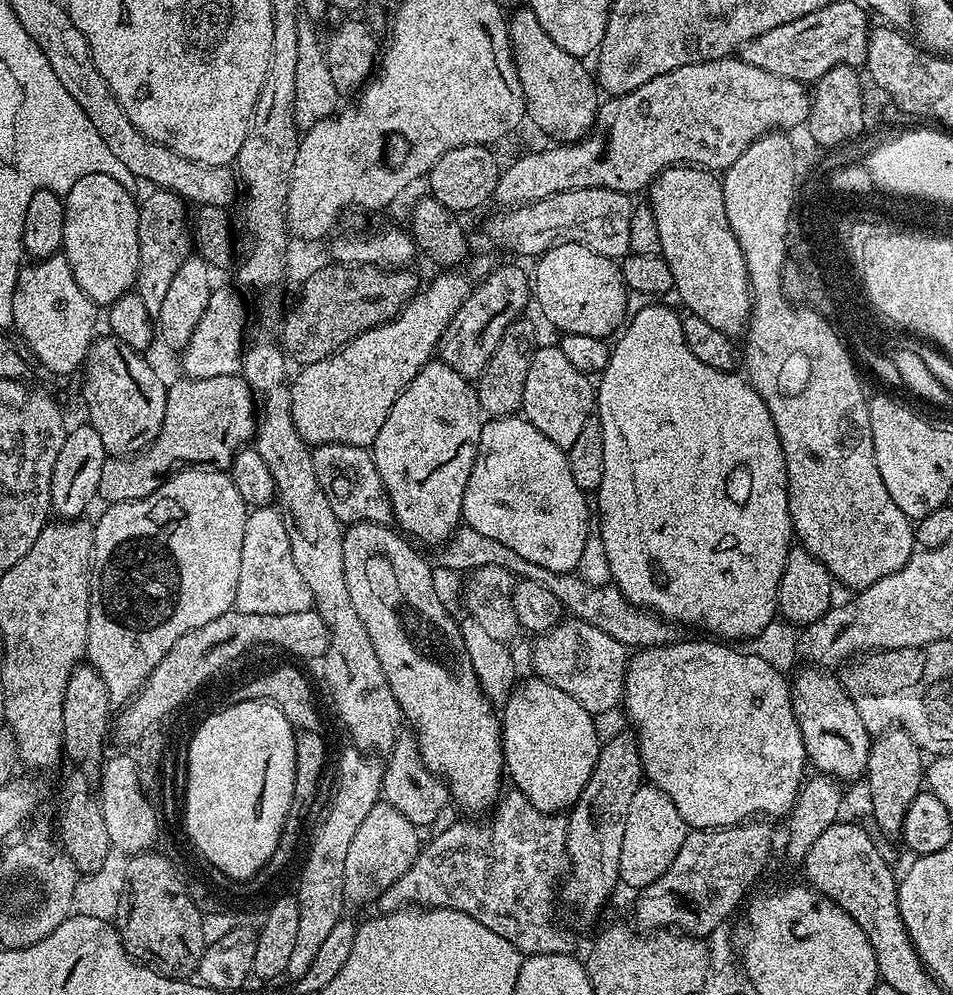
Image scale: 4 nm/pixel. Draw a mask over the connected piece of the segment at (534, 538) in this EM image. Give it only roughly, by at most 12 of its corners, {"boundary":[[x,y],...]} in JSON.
{"boundary":[[523,415],[488,418],[460,511],[576,572],[589,497]]}

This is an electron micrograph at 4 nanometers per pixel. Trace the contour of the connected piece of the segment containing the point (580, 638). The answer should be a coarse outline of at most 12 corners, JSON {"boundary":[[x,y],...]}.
{"boundary":[[585,620],[537,635],[536,672],[593,714],[624,698],[629,649]]}

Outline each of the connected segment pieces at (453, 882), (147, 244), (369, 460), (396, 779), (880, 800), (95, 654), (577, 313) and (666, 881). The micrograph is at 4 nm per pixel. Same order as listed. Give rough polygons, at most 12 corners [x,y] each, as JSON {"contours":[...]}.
{"contours":[[[505,791],[421,847],[380,896],[458,910],[521,954],[556,921],[567,819]],[[152,190],[139,205],[134,291],[152,317],[193,251],[186,202]],[[318,444],[318,486],[341,525],[393,523],[368,448]],[[415,735],[397,736],[382,768],[383,803],[417,829],[450,804]],[[905,728],[873,739],[873,822],[899,833],[926,784],[925,757]],[[173,471],[94,524],[86,660],[127,704],[233,611],[250,511]],[[559,244],[534,304],[557,333],[604,340],[625,323],[617,261]],[[771,823],[689,831],[635,927],[707,938],[753,891]]]}

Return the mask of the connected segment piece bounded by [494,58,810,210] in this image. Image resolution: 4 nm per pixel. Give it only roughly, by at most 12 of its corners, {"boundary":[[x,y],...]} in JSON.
{"boundary":[[741,58],[605,99],[583,142],[518,157],[494,200],[643,193],[727,170],[808,119],[810,92]]}

